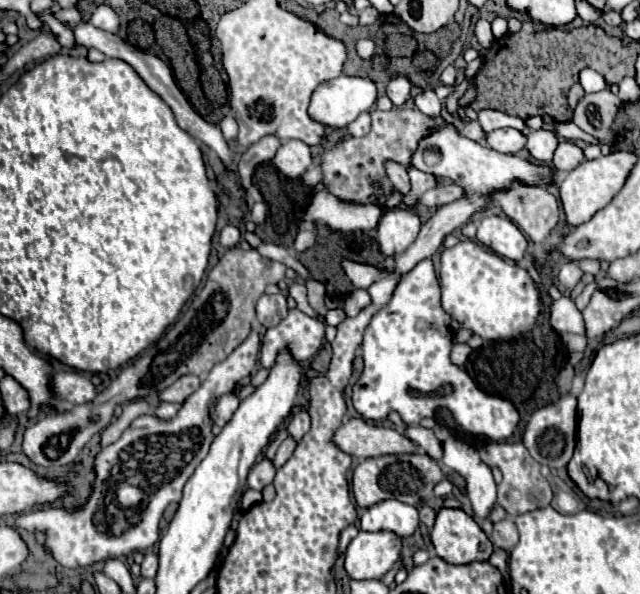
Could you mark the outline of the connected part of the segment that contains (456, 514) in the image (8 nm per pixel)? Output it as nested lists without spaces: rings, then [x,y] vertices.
[[[441,509],[435,519],[431,541],[435,553],[453,565],[487,561],[493,545],[471,515],[461,509]]]

